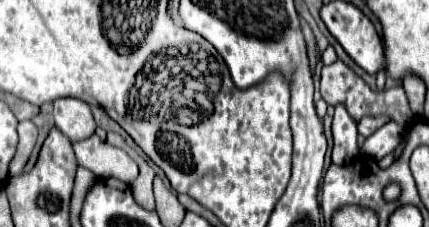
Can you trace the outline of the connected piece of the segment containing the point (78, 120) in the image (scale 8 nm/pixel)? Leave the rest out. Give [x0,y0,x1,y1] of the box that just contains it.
[55,97,95,143]

